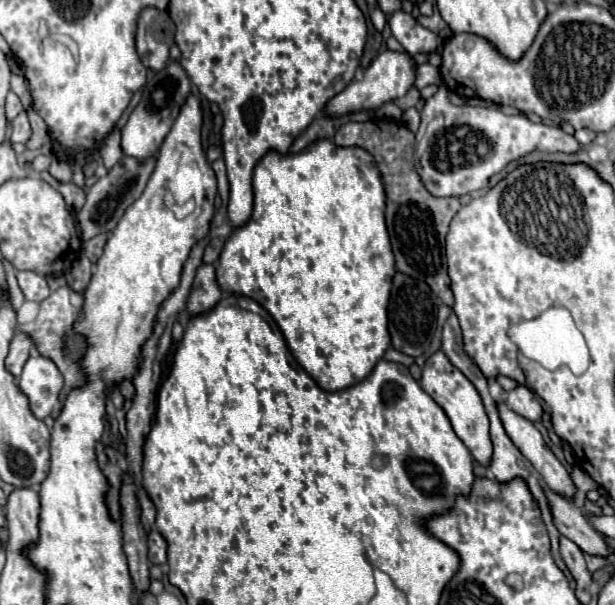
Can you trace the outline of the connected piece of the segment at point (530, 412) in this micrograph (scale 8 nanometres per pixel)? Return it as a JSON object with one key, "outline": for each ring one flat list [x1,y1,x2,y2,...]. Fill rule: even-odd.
{"outline":[[517,386,517,388,513,388,513,390,509,392,509,396,507,396,507,406,509,406,513,412,521,414,523,418,527,418,527,420,531,420,531,422,537,422,537,420,541,418,541,412,543,412,537,396,535,396,533,390,529,390,527,386]]}

